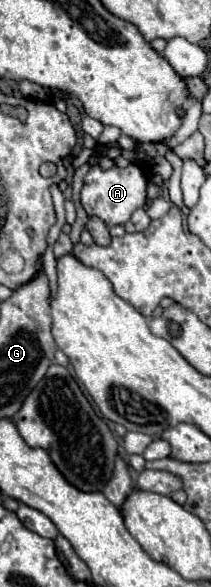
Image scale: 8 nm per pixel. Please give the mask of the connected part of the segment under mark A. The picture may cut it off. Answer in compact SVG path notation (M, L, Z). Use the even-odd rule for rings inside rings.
M130 163L126 169L120 169L114 165L112 169L106 169L106 171L100 169L98 165L92 165L88 175L84 177L80 201L82 201L82 205L90 217L92 215L100 217L108 227L124 225L138 207L144 207L148 180L146 173L142 171L142 166L136 163Z

